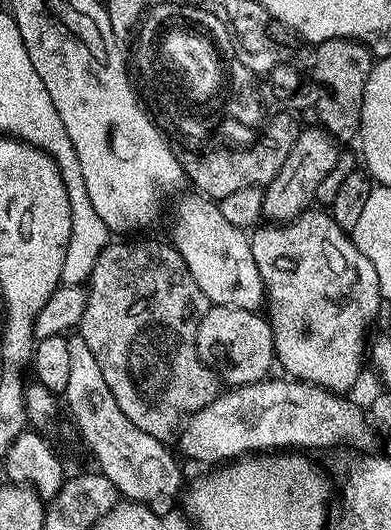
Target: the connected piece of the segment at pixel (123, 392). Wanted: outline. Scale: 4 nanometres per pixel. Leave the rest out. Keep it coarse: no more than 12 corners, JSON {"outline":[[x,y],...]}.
{"outline":[[113,240],[79,337],[123,416],[169,440],[219,394],[176,246]]}

